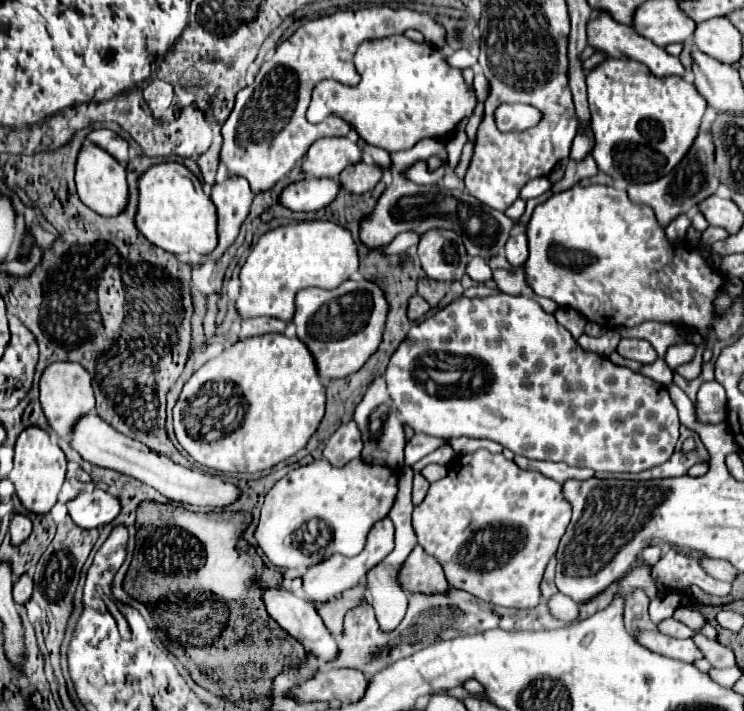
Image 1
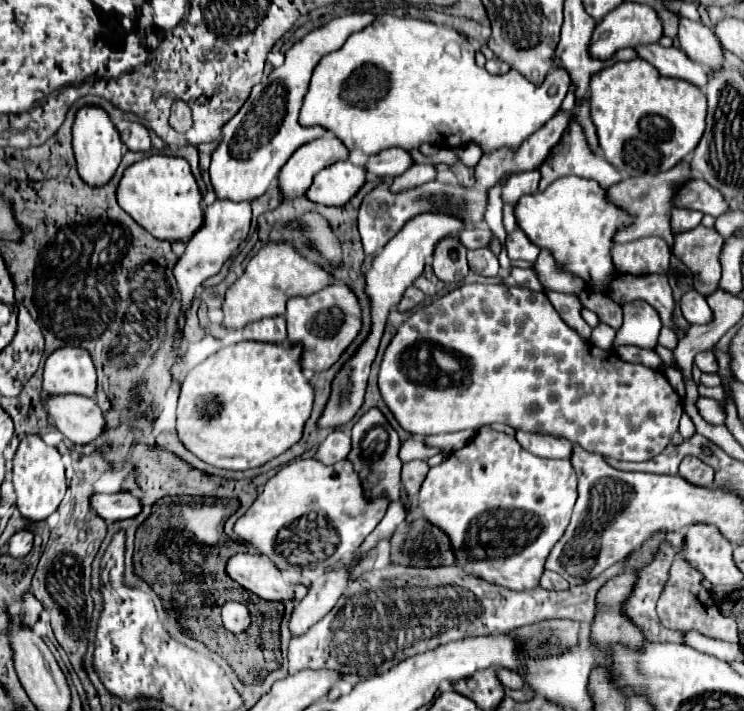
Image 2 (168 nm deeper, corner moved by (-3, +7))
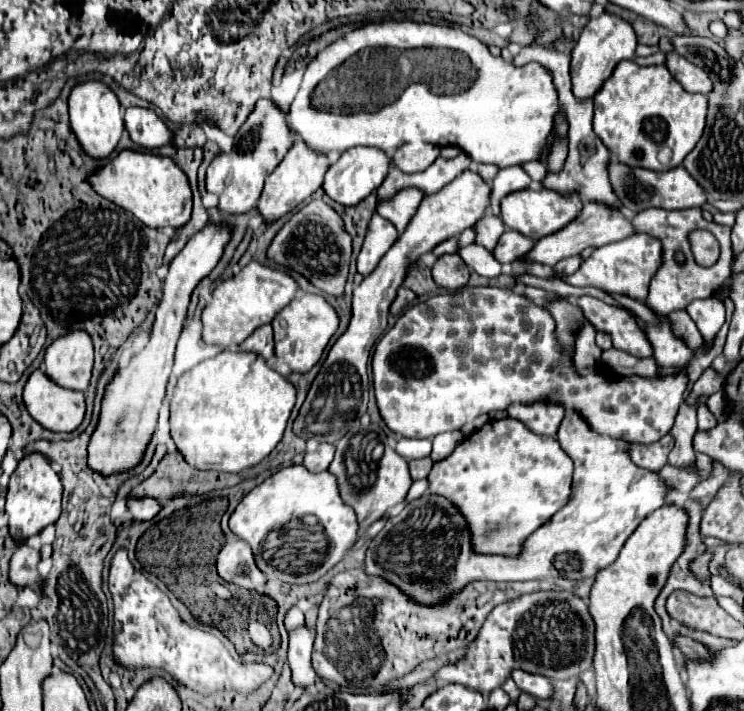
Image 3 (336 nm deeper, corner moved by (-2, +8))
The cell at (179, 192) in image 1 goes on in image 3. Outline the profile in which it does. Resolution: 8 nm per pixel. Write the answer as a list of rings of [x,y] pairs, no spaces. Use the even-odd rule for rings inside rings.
[[[120,151],[100,173],[90,177],[90,183],[98,195],[120,205],[136,215],[144,225],[152,229],[174,227],[180,229],[192,215],[192,191],[186,173],[166,155],[152,155],[140,151]]]

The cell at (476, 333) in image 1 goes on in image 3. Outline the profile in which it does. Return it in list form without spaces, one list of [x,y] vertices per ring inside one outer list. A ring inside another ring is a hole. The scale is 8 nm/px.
[[[462,287],[458,291],[450,291],[450,293],[442,293],[436,297],[428,297],[426,301],[420,301],[416,305],[412,305],[410,309],[406,309],[406,313],[396,321],[396,325],[378,341],[376,351],[374,351],[374,359],[372,359],[372,369],[374,369],[374,391],[378,391],[378,409],[380,415],[384,419],[384,423],[400,437],[406,437],[408,431],[416,433],[412,437],[436,437],[438,433],[446,433],[446,431],[456,431],[462,425],[470,423],[472,419],[476,419],[482,413],[490,413],[490,411],[504,411],[508,409],[512,403],[554,403],[560,405],[564,409],[574,409],[590,427],[592,431],[600,433],[600,435],[608,435],[612,439],[618,441],[626,441],[630,445],[642,443],[642,445],[650,445],[660,441],[674,425],[674,417],[678,413],[678,407],[684,399],[684,391],[686,391],[686,383],[688,377],[686,375],[658,375],[658,377],[640,377],[640,375],[612,375],[610,369],[606,369],[604,365],[596,365],[592,369],[588,369],[586,373],[580,373],[578,367],[574,365],[574,359],[564,351],[564,345],[556,339],[554,335],[556,323],[550,315],[550,311],[544,307],[544,303],[534,303],[524,295],[516,295],[512,289],[498,289],[498,287]]]

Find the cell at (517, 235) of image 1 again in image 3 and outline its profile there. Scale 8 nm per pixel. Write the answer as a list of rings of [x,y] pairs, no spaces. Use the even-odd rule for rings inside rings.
[[[506,231],[500,237],[500,243],[496,245],[496,249],[492,253],[502,265],[510,265],[516,259],[528,255],[528,251],[532,251],[532,247],[534,247],[534,241],[528,239],[526,235],[520,235],[518,231]]]

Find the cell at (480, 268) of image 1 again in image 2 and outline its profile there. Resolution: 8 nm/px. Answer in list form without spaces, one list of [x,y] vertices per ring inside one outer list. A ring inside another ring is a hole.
[[[489,248],[467,250],[467,260],[469,260],[469,268],[475,274],[481,274],[481,276],[497,276],[499,274],[499,260]]]

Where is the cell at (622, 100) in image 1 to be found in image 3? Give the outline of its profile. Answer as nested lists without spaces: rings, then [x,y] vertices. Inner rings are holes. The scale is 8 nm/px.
[[[620,61],[612,77],[606,79],[594,95],[594,133],[602,139],[608,151],[616,155],[620,163],[628,167],[650,169],[650,171],[670,171],[684,161],[684,157],[692,151],[692,147],[702,137],[704,123],[706,123],[706,107],[708,107],[706,97],[700,93],[684,91],[684,87],[680,87],[680,83],[668,73],[664,65],[640,67],[634,61]],[[662,149],[672,151],[672,157],[666,163],[658,159]]]

